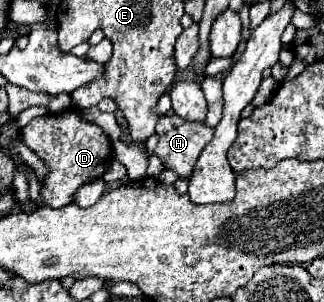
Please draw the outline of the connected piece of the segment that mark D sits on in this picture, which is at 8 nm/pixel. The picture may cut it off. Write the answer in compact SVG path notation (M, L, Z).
M66 110L62 114L48 114L42 118L34 118L30 124L22 128L24 144L34 150L50 168L42 184L44 202L38 206L60 208L72 202L72 194L82 186L96 178L100 178L108 166L112 164L112 146L110 138L96 124L90 124L82 118L80 110Z

